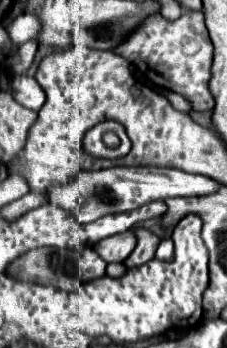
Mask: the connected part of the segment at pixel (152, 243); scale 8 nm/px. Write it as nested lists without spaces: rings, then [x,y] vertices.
[[[138,227],[138,229],[132,229],[134,235],[138,237],[138,245],[136,249],[132,251],[132,255],[126,259],[126,267],[138,267],[138,265],[144,265],[148,259],[154,257],[154,251],[160,243],[160,237],[150,233],[148,229],[144,227]]]

